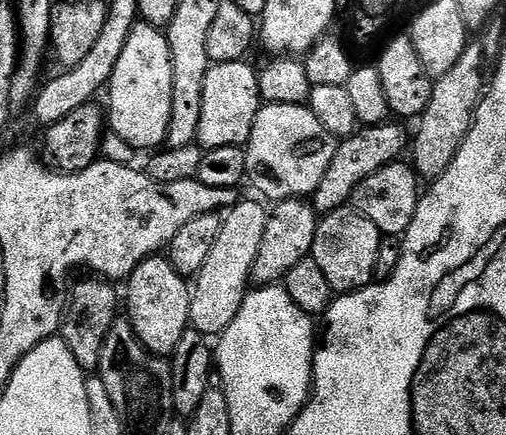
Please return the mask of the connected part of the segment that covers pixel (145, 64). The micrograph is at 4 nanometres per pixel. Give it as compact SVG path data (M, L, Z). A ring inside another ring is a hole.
M138 22L123 46L123 54L107 85L107 124L112 135L135 150L157 150L168 141L171 126L171 50L169 37L162 29Z

